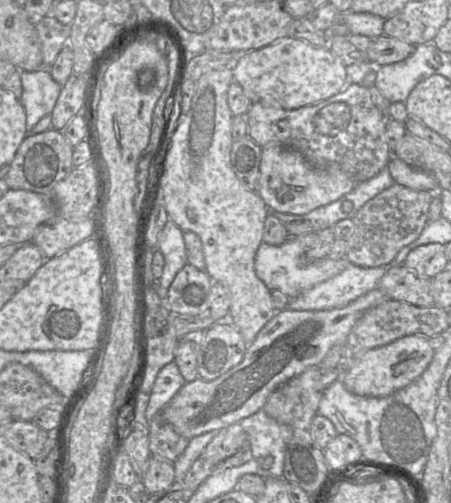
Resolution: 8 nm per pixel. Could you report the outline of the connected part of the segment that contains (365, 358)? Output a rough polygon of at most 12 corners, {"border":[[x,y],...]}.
{"border":[[428,338],[364,351],[342,375],[356,395],[385,397],[430,364]]}

